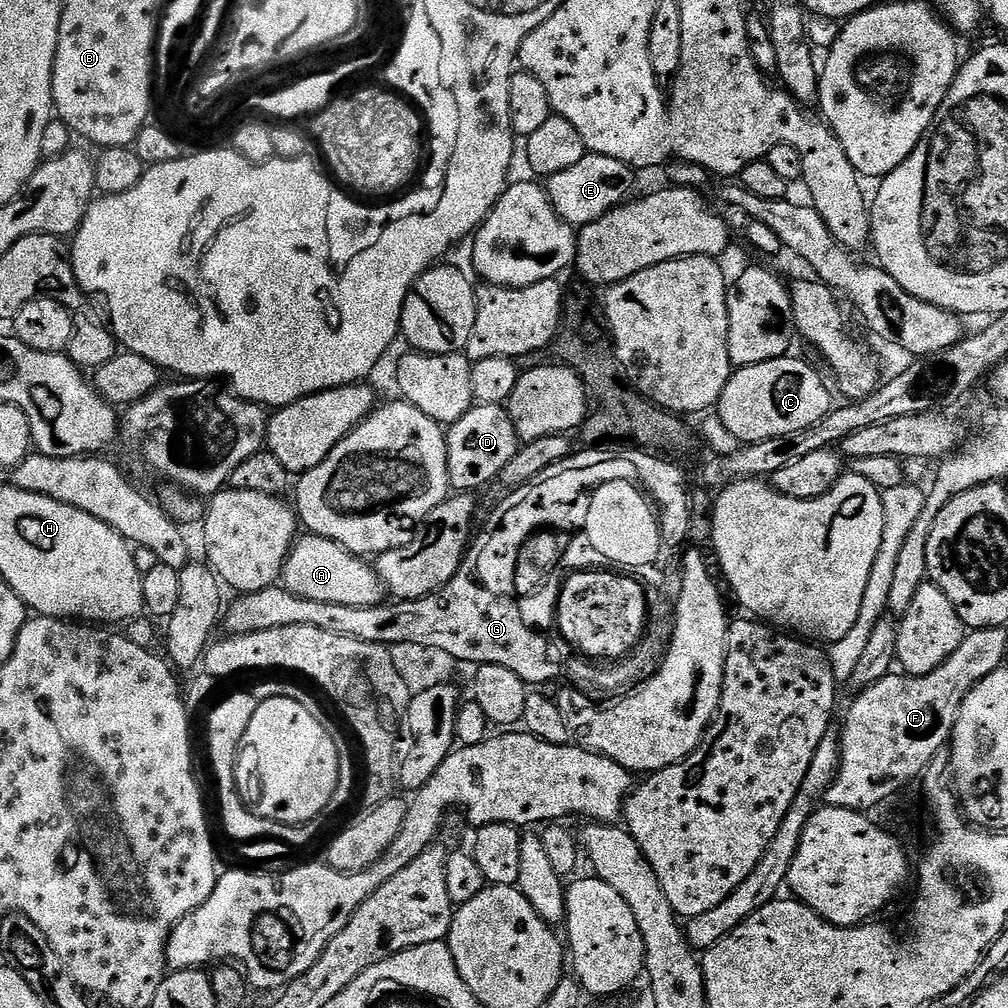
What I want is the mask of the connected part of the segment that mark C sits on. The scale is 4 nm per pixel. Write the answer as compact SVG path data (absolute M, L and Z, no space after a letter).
M789 354L782 358L774 358L770 362L758 362L754 366L737 368L733 371L731 378L726 382L726 390L722 390L722 394L720 395L720 403L718 405L718 413L720 412L720 416L718 416L718 423L726 426L726 430L730 430L730 434L734 434L734 438L738 438L741 445L761 444L770 438L782 438L782 434L794 434L797 430L806 430L806 426L814 426L819 420L826 418L826 414L831 412L834 407L834 401L832 401L833 393L830 391L830 388L829 392L827 386L824 385L823 378L806 361L799 360L795 354Z

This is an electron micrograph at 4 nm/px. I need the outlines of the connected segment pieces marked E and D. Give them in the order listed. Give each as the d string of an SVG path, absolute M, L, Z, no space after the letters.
M586 154L582 162L570 166L570 170L562 170L562 174L547 177L546 191L556 213L573 229L579 230L625 203L633 195L636 177L637 173L617 158Z
M476 404L458 422L447 429L448 482L457 493L472 494L495 481L500 471L516 456L522 441L516 435L514 422L508 417L507 407L498 404Z

